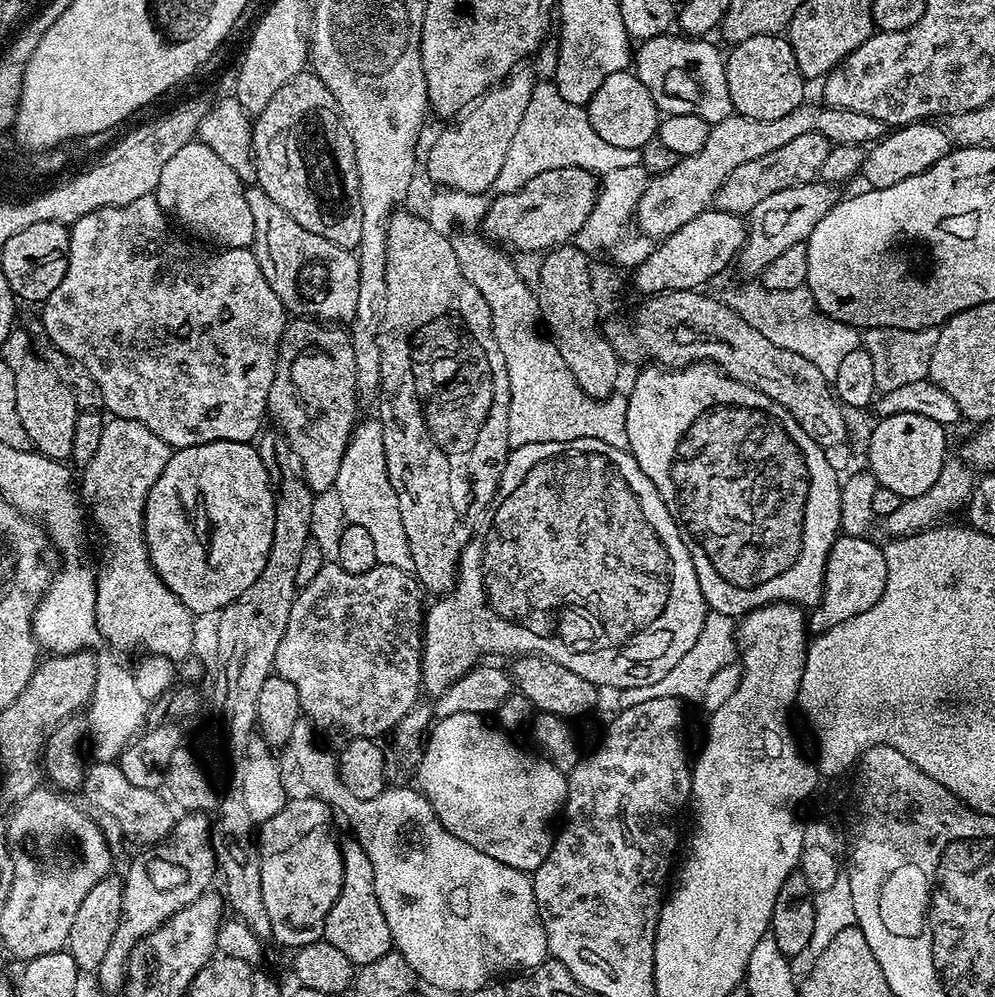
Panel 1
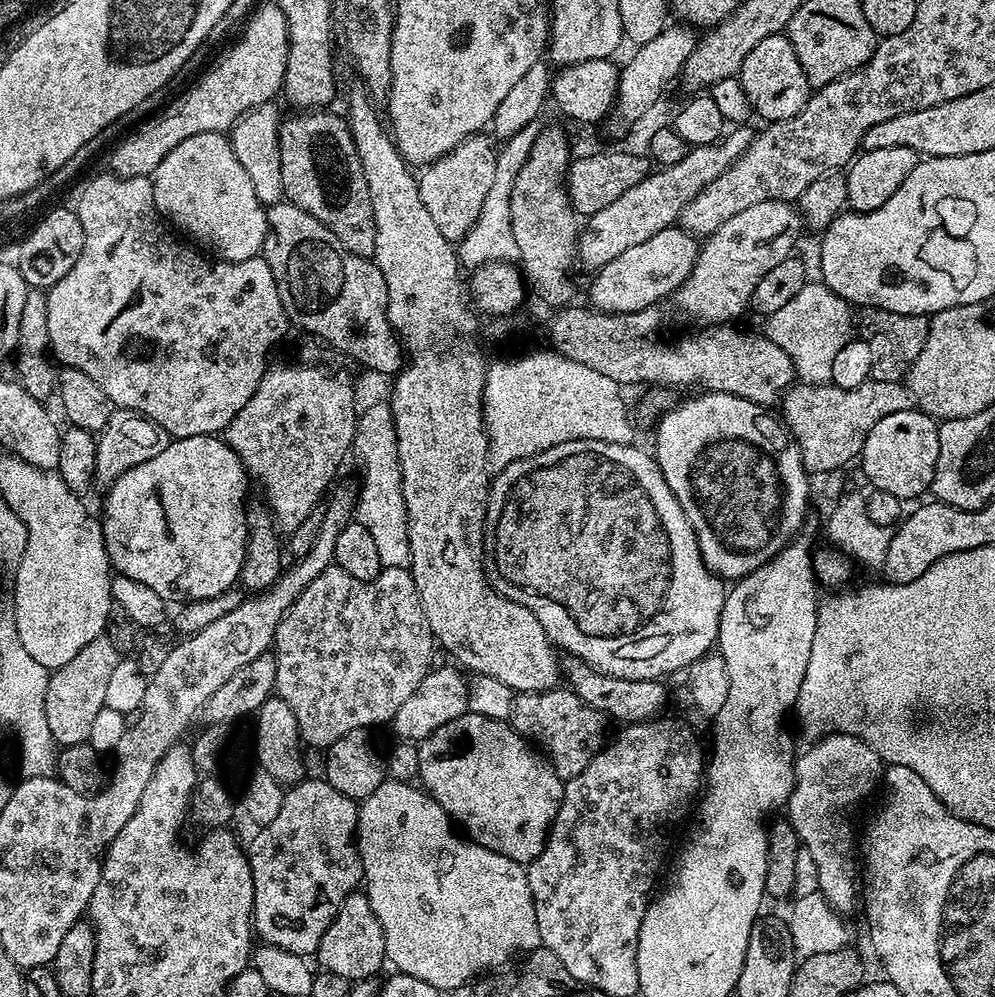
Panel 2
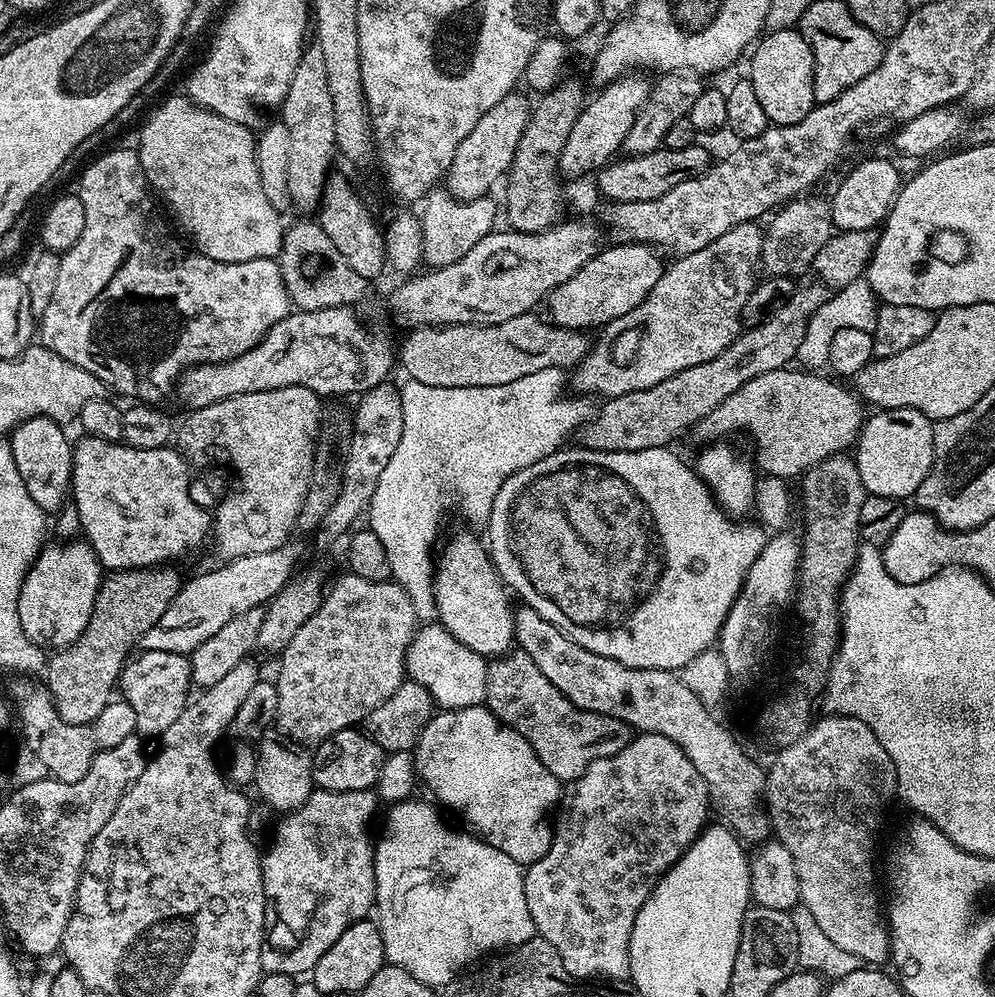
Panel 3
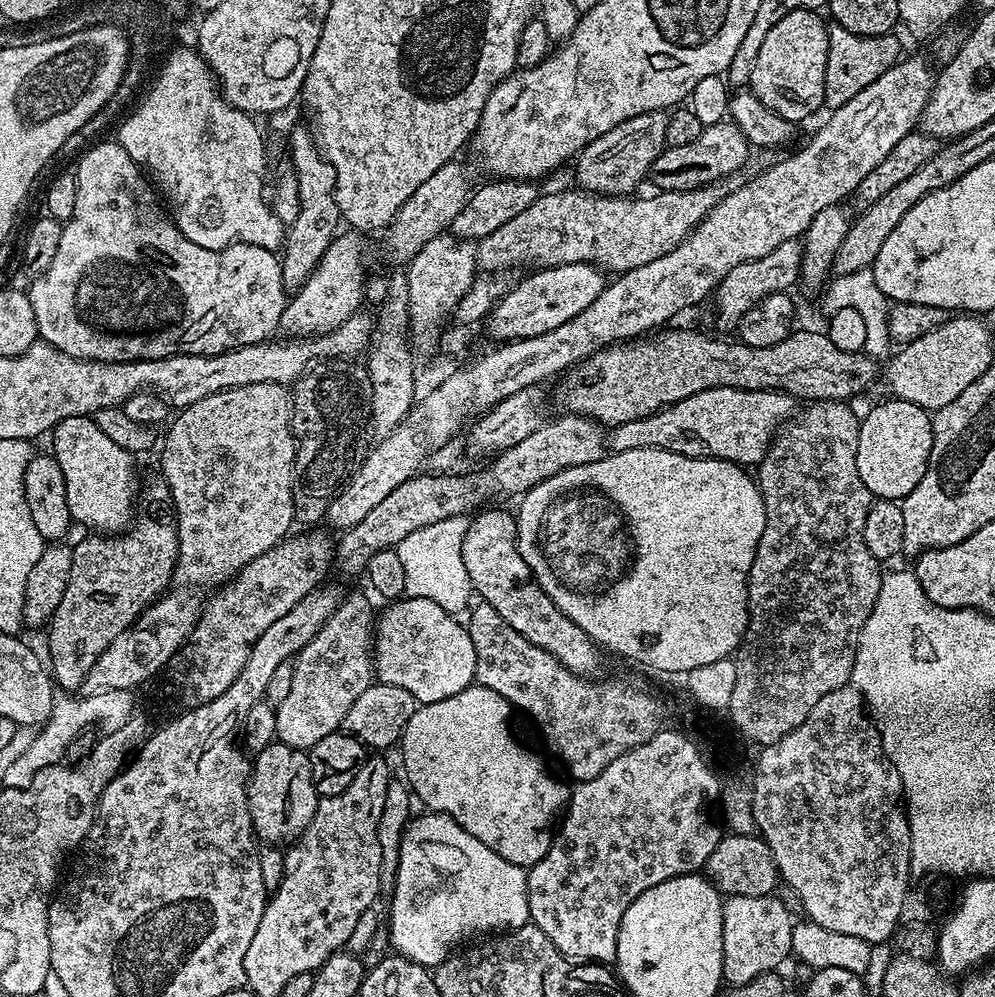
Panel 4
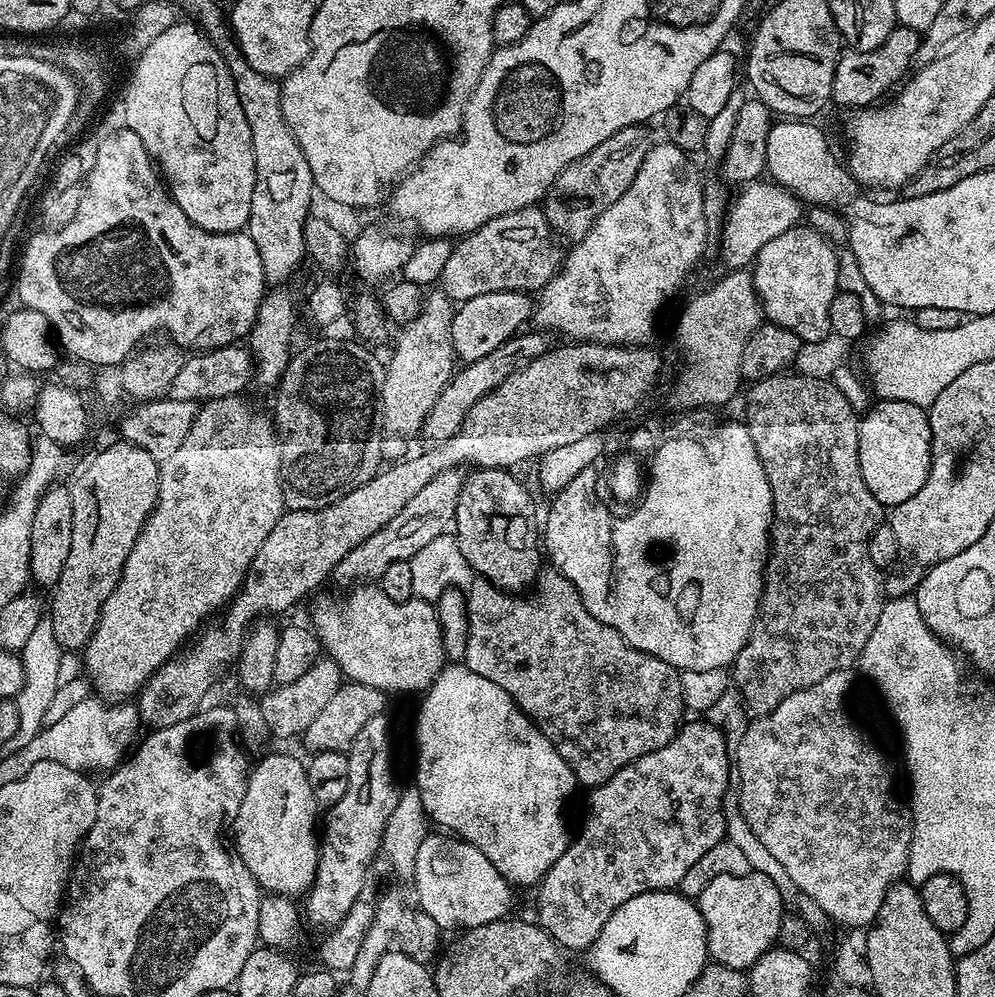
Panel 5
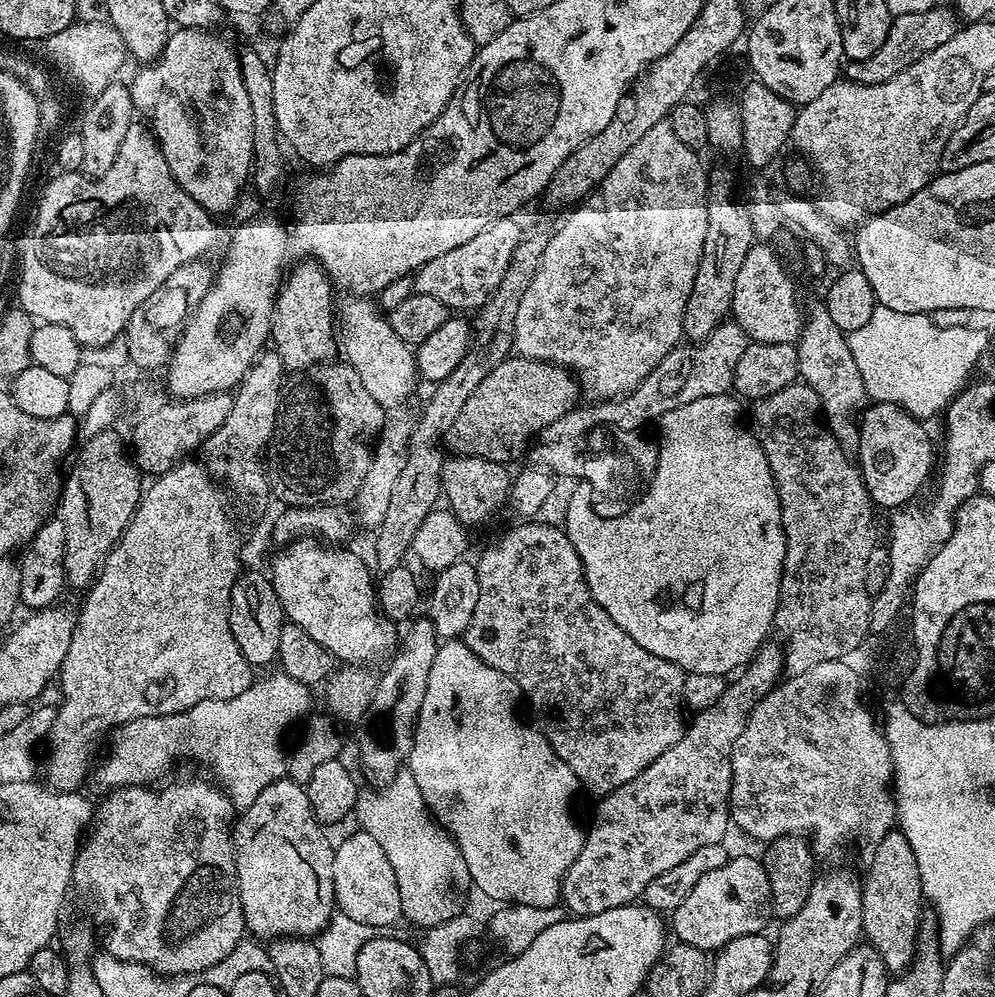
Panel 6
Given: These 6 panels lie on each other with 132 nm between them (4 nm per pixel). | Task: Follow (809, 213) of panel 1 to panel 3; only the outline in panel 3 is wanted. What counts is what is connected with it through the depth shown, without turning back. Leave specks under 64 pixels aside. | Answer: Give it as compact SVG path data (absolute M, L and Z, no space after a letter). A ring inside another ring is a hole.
M745 222L726 230L726 234L710 242L710 246L694 250L694 254L675 257L671 261L673 264L669 263L665 267L662 278L658 278L654 290L650 290L641 304L634 306L630 314L622 314L622 318L614 318L614 322L599 329L600 337L594 340L587 356L571 373L571 387L573 384L577 388L573 389L580 394L597 392L600 398L611 398L658 386L658 382L666 382L666 378L690 366L698 366L702 362L710 362L710 358L718 358L718 354L722 354L722 350L731 346L741 334L746 298L758 280L756 268L758 272L763 241L761 225Z

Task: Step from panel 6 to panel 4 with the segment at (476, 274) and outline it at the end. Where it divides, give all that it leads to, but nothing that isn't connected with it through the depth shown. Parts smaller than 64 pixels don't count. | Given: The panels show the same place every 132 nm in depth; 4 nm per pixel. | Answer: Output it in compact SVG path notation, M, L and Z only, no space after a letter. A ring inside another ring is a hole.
M724 182L715 184L707 184L701 188L694 190L686 190L685 192L662 192L657 191L656 196L640 196L641 194L629 194L627 196L602 196L595 192L586 192L583 190L575 190L576 192L547 192L535 200L530 206L526 206L526 210L522 210L522 214L510 218L510 222L506 222L506 226L502 226L499 230L494 230L494 234L490 234L486 238L482 238L476 244L476 263L479 271L484 274L505 274L511 268L527 269L531 266L533 269L553 268L554 266L562 266L563 264L594 264L601 269L607 270L612 274L629 272L638 266L646 266L646 262L654 262L654 258L662 258L664 254L670 254L670 250L674 250L684 239L686 239L692 231L694 231L701 222L706 218L706 214L710 214L710 210L714 210L714 206L718 206L718 202L722 202L722 198L728 195L730 188Z

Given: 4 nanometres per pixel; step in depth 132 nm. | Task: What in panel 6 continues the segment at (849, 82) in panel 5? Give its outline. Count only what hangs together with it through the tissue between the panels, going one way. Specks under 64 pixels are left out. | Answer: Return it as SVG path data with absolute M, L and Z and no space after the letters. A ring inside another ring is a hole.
M941 6L918 14L902 14L895 17L890 26L890 34L886 34L886 42L882 42L882 46L878 46L878 50L870 54L870 58L847 61L847 79L859 84L886 82L894 78L894 74L906 70L906 66L918 62L918 58L930 54L930 50L938 50L942 42L950 42L950 38L954 38L954 34L960 31L962 24L957 13L951 7L948 8Z

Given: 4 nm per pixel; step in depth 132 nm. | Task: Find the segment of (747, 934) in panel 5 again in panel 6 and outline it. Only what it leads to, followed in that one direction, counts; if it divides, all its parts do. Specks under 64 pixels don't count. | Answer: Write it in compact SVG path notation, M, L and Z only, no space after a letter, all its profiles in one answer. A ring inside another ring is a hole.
M734 857L698 878L694 890L671 913L670 928L676 931L679 943L712 954L734 938L763 933L771 916L770 878L766 878L763 863L754 857Z

